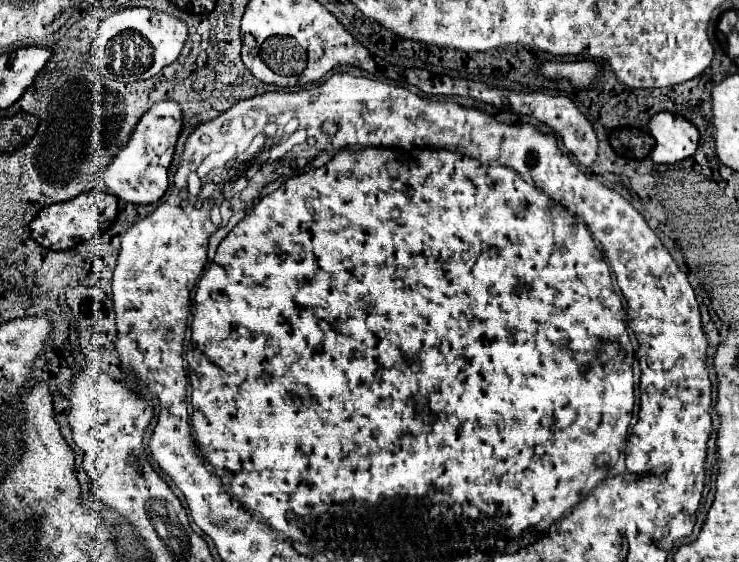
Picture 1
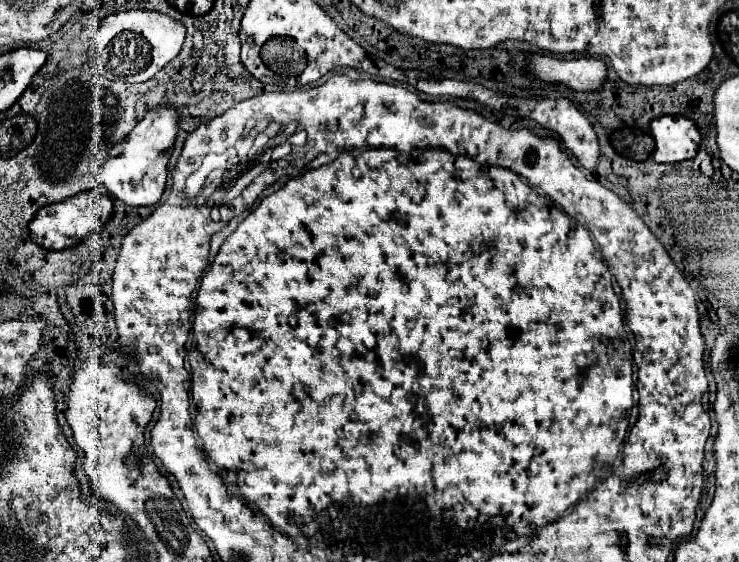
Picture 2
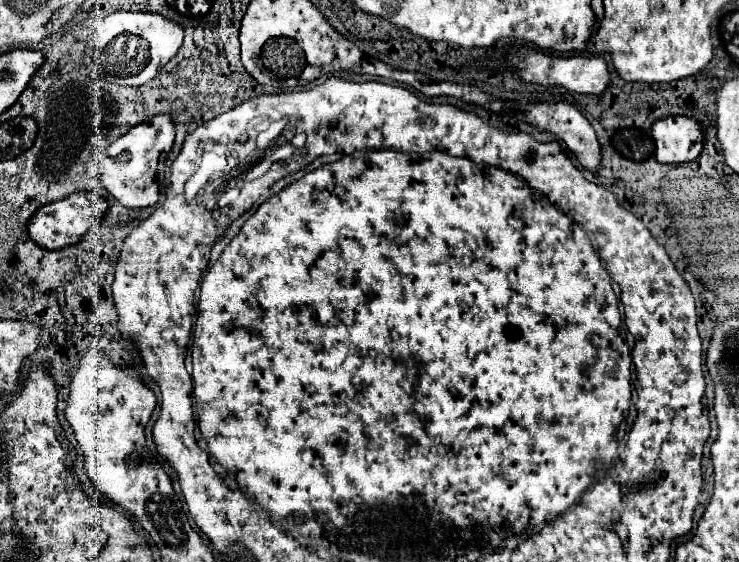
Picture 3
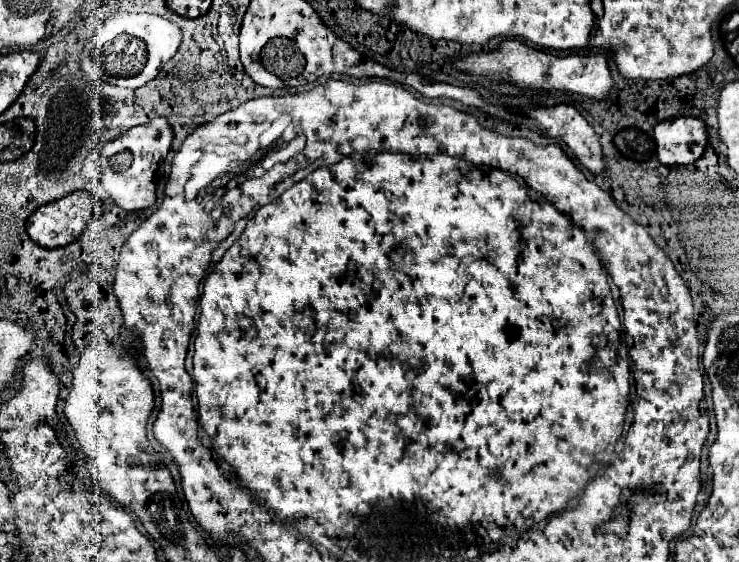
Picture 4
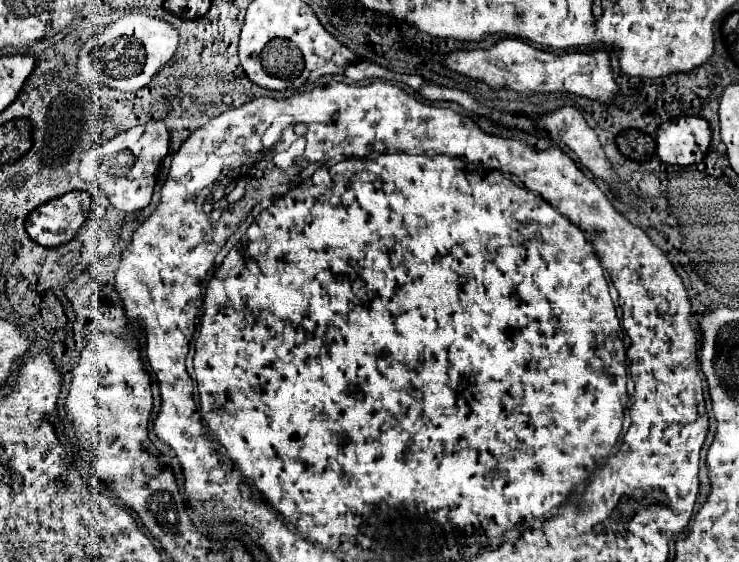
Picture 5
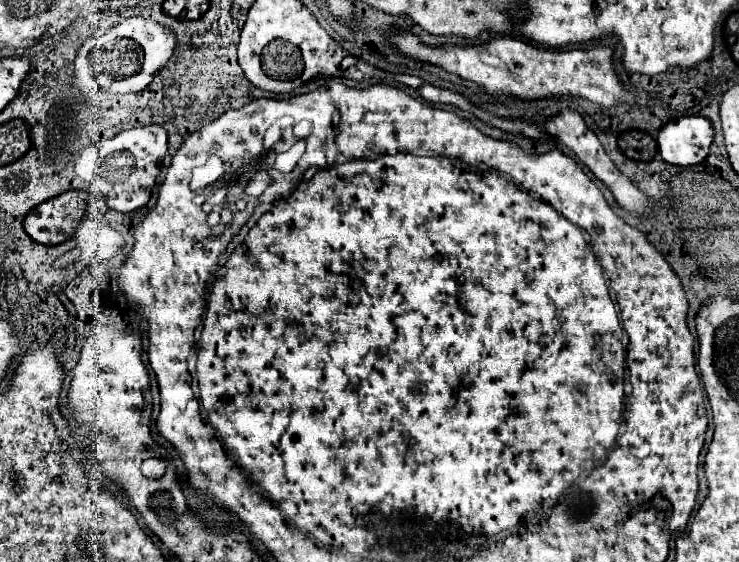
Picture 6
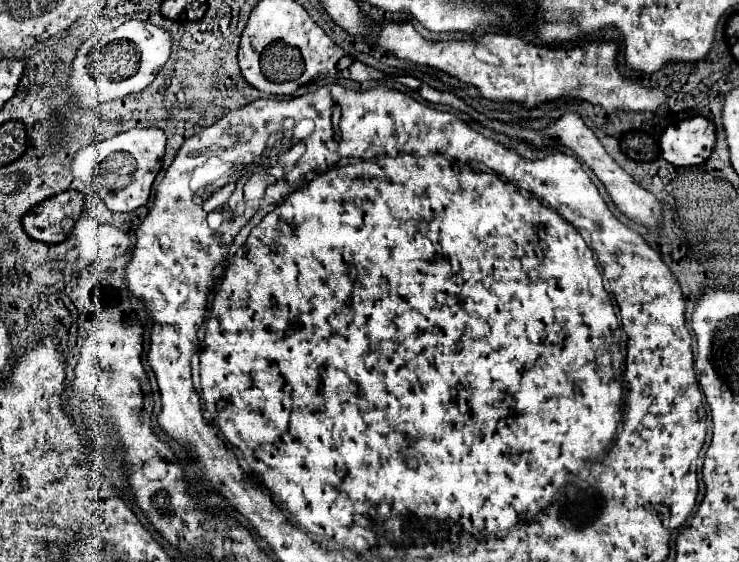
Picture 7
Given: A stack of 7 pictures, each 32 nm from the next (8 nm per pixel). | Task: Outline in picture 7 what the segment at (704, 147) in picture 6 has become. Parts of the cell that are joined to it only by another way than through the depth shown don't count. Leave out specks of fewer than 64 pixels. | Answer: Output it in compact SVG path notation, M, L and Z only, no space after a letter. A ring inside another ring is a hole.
M704 116L684 118L670 124L660 134L660 150L666 162L674 166L702 164L716 142L716 130L712 120Z

